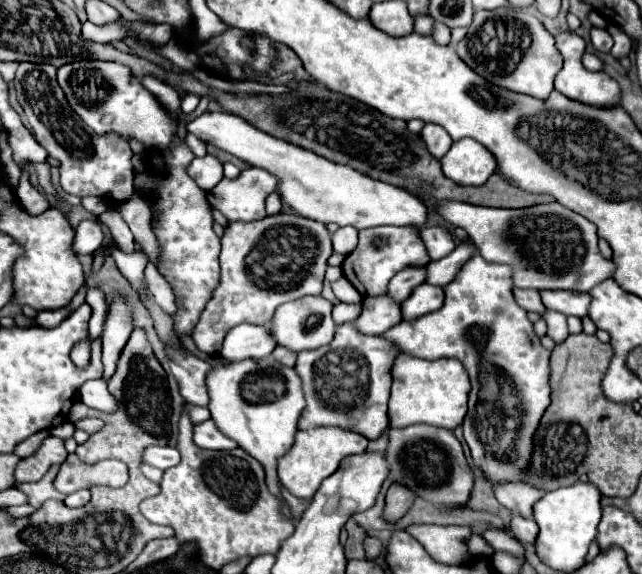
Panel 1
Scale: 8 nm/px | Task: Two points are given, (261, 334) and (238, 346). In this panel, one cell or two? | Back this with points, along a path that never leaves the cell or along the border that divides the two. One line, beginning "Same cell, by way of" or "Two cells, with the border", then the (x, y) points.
Same cell, by way of (249, 342)

